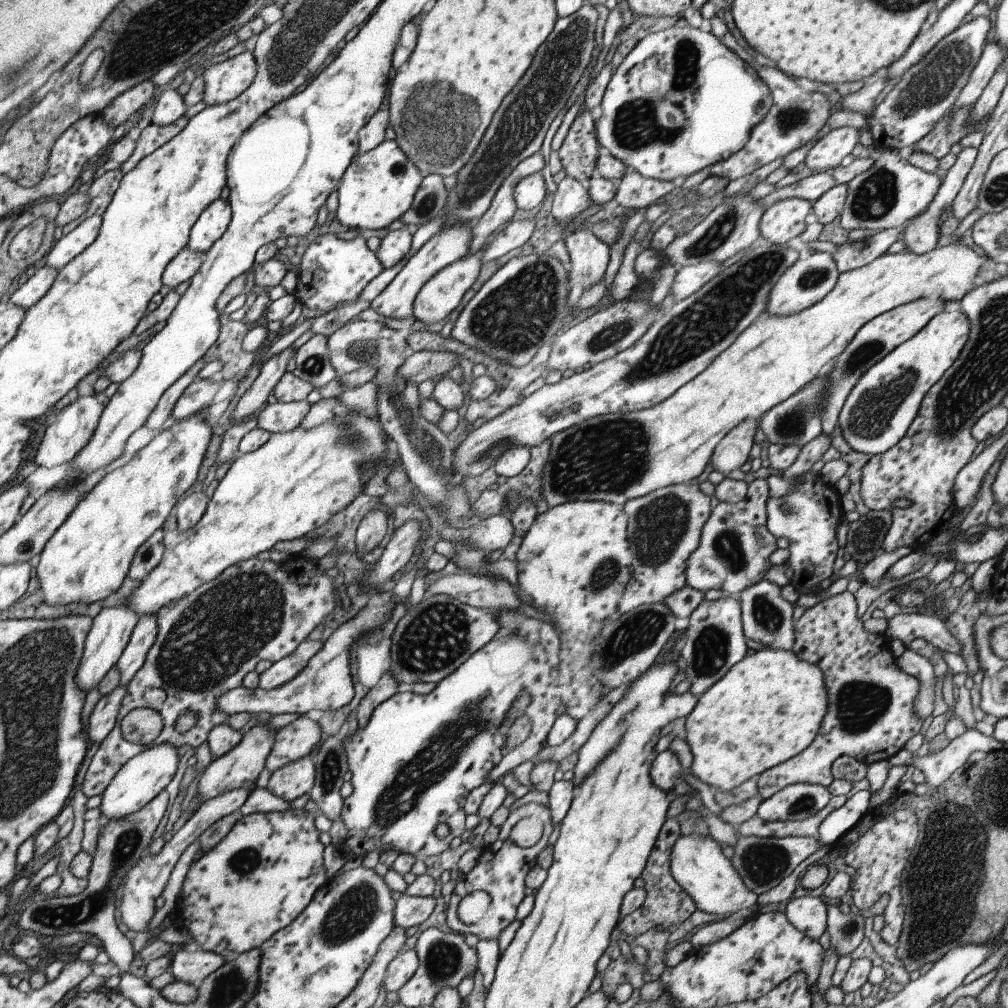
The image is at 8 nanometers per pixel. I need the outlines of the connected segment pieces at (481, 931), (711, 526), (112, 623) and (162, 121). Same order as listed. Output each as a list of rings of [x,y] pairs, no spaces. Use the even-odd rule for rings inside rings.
[[[528,802],[514,808],[499,827],[497,841],[489,846],[481,846],[481,854],[478,856],[475,866],[466,874],[463,873],[456,887],[453,888],[446,909],[446,924],[450,930],[461,935],[473,934],[473,936],[477,936],[478,940],[496,940],[499,932],[516,918],[517,905],[524,897],[523,878],[536,864],[536,856],[543,850],[551,830],[552,824],[548,805]],[[526,816],[534,816],[542,821],[542,835],[533,846],[521,848],[511,841],[511,836],[508,833],[511,832],[511,828],[519,820]],[[475,891],[483,891],[489,895],[489,906],[485,915],[480,920],[473,924],[463,924],[457,918],[457,906],[459,906],[463,896],[467,896],[470,892]]]
[[[765,478],[754,479],[747,485],[747,494],[739,502],[719,502],[701,527],[697,548],[687,557],[683,574],[685,584],[700,590],[721,590],[737,596],[745,588],[761,582],[771,568],[769,556],[777,550],[776,538],[767,532],[766,500],[768,486]]]
[[[124,603],[111,608],[102,608],[97,616],[92,618],[91,628],[84,640],[81,660],[75,672],[75,684],[85,692],[85,695],[91,688],[95,688],[101,678],[107,674],[108,670],[113,668],[113,664],[121,656],[138,617],[133,610],[129,610]]]
[[[175,89],[158,90],[153,99],[153,114],[151,114],[151,123],[157,126],[165,126],[175,122],[185,113],[187,104],[183,96]]]

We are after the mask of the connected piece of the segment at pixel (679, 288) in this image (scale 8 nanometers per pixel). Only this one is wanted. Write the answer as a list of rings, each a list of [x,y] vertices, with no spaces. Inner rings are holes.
[[[701,262],[696,265],[678,268],[668,293],[675,301],[687,298],[697,292],[703,284],[711,280],[722,268],[722,262]]]

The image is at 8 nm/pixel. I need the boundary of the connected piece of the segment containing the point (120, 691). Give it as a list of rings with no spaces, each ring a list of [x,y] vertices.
[[[116,686],[111,692],[101,696],[88,716],[89,744],[99,744],[107,733],[117,724],[117,712],[121,708],[121,700],[125,696],[125,686]]]

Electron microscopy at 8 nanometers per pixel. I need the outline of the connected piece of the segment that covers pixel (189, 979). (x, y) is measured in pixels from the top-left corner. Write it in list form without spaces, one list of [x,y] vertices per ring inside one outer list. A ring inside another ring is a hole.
[[[198,947],[182,949],[171,959],[171,974],[177,981],[192,984],[203,980],[224,962],[225,960],[215,952],[205,952]]]

